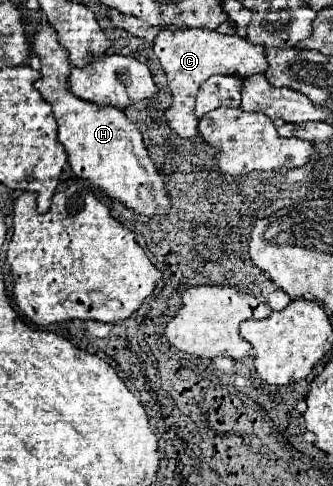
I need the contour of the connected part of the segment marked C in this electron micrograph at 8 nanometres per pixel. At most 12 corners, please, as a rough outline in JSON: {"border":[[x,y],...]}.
{"border":[[162,29],[168,127],[196,143],[194,97],[220,73],[266,71],[264,47],[208,29]]}

